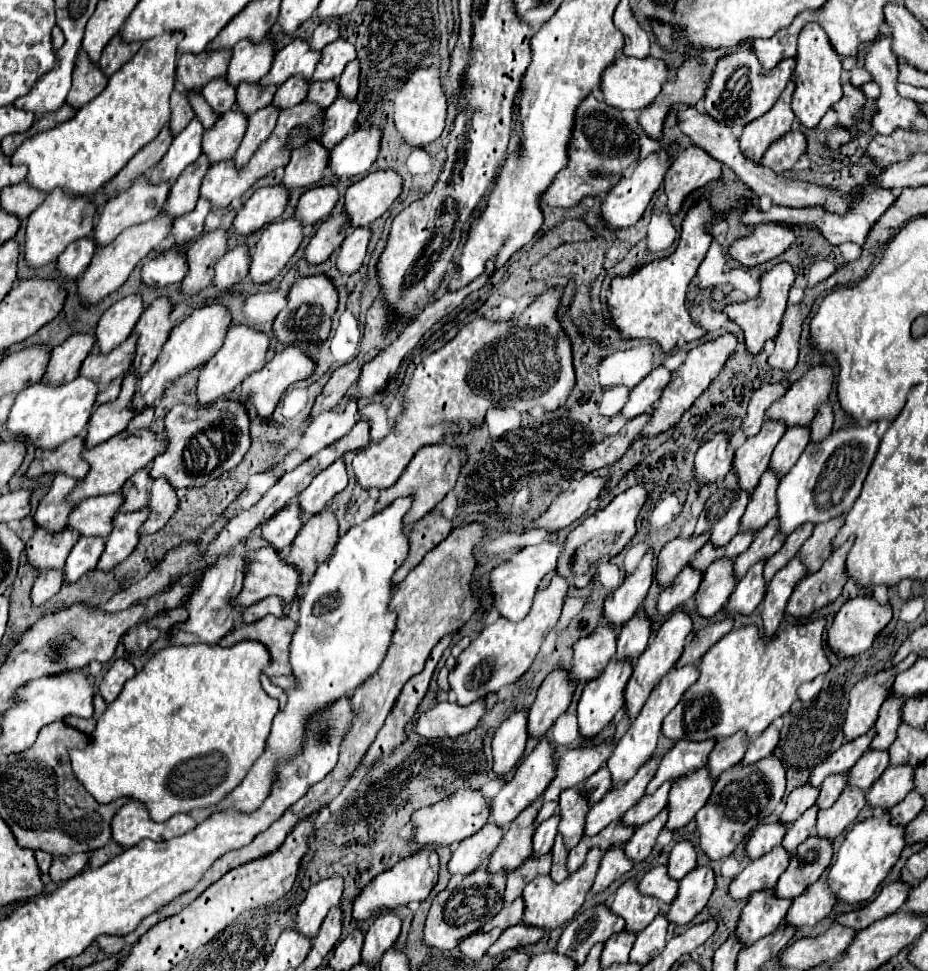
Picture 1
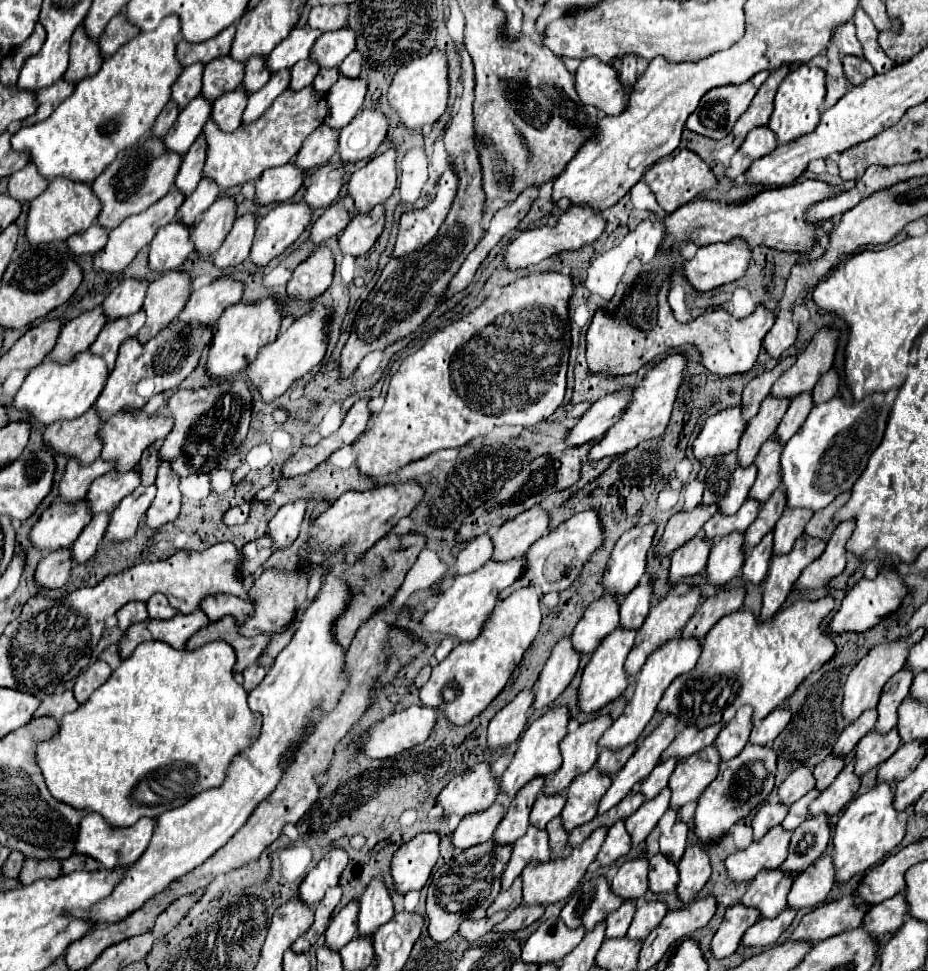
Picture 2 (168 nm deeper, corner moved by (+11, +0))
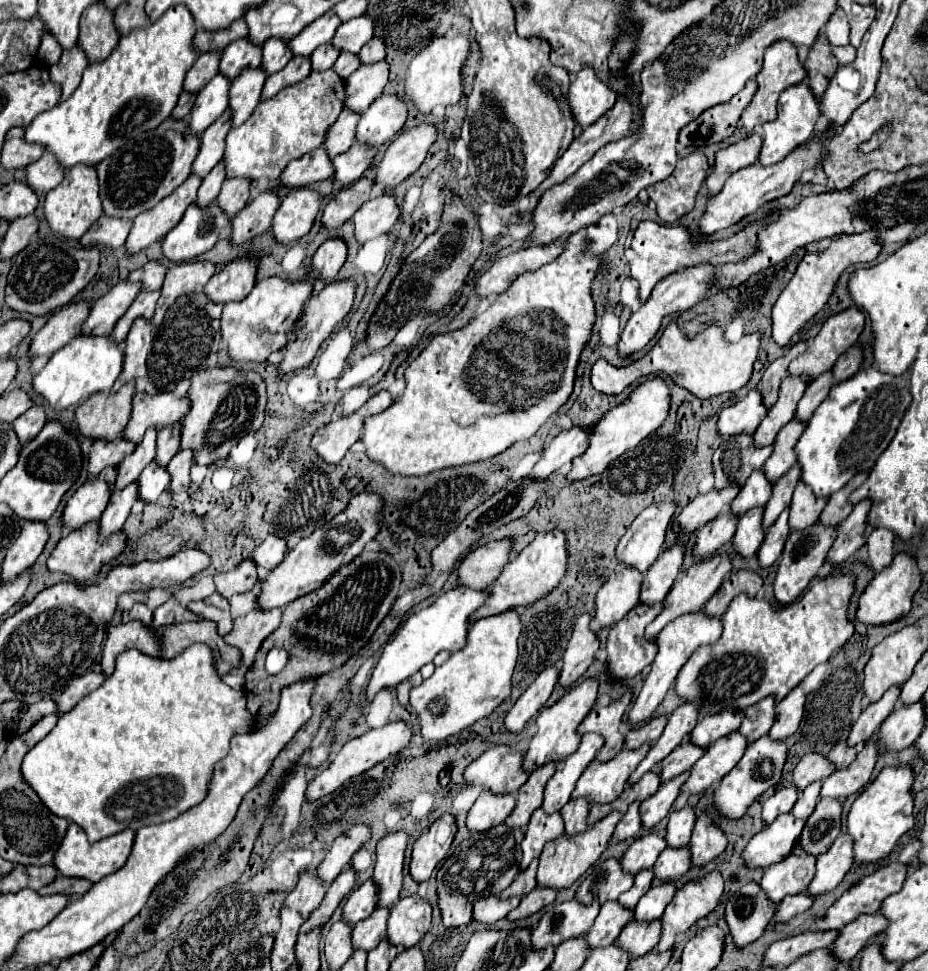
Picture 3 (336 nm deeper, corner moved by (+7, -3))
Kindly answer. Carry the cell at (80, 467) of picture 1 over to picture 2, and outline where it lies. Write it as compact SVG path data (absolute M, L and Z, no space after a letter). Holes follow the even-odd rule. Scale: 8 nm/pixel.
M95 408L77 420L57 420L45 430L45 440L55 450L77 456L81 464L91 464L101 454L101 438L97 436L103 420Z

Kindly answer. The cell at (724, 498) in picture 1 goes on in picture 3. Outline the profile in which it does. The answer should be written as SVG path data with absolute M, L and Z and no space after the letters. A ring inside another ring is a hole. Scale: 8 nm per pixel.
M737 435L723 439L719 449L713 455L713 473L715 473L715 489L721 491L725 487L737 485L743 487L745 479L761 469L769 459L773 447L757 449L753 445L751 435Z

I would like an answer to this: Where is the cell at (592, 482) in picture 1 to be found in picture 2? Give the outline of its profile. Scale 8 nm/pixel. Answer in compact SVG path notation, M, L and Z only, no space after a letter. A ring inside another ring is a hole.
M535 506L515 516L513 520L507 520L503 526L491 530L491 542L493 542L491 560L505 562L523 556L535 540L539 540L549 532L547 524L549 524L547 512Z

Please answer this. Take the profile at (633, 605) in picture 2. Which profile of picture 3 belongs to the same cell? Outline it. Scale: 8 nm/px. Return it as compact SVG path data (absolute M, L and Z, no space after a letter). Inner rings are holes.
M675 545L661 553L661 557L649 567L649 571L643 575L641 595L639 601L643 605L655 605L665 599L669 589L675 583L675 577L679 575L683 563L683 545Z

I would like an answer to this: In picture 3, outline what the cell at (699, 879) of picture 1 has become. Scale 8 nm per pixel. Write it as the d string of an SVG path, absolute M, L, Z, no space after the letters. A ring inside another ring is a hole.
M703 813L697 817L693 835L691 835L691 865L703 867L709 861L713 861L723 849L727 847L725 835L719 831L719 827Z

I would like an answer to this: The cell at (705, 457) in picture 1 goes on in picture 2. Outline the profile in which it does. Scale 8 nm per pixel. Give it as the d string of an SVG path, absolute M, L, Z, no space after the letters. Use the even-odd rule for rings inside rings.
M741 404L725 408L707 418L703 430L693 442L693 454L697 460L703 456L719 456L737 450L739 438L743 436L747 422L741 416Z

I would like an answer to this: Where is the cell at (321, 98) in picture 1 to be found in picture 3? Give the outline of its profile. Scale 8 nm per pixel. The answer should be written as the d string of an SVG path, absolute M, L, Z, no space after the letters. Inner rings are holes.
M341 53L339 55L339 59L335 61L335 65L333 65L333 71L341 77L341 79L347 79L357 67L359 67L361 63L359 63L359 59L355 57L355 55L349 55L349 53Z

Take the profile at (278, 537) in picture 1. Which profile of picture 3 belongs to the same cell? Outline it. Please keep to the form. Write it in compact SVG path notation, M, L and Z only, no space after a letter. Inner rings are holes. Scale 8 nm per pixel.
M243 559L235 569L215 575L217 593L221 593L227 599L235 593L251 591L255 583L257 583L257 565L253 559Z

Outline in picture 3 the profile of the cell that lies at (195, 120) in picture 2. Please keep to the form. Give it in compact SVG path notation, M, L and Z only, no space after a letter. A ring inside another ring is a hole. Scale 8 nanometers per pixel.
M215 75L211 83L197 93L195 105L187 117L187 127L191 135L201 135L213 121L217 121L227 109L229 81L223 75Z

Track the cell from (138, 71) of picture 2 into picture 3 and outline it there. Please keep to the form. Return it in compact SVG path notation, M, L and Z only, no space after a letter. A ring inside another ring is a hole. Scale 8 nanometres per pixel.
M171 7L153 25L121 37L105 61L85 69L81 85L67 101L37 115L37 119L25 127L25 141L47 147L65 171L75 165L97 167L121 145L159 127L171 117L177 97L183 91L185 73L195 63L191 47L193 35L195 23L189 9Z

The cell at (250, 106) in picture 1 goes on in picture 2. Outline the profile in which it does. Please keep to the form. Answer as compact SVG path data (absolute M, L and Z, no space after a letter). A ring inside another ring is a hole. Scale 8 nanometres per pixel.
M253 56L253 60L245 62L245 78L243 78L243 86L247 92L255 92L259 88L263 88L263 84L269 80L269 72L265 68L265 60L261 60L261 56Z

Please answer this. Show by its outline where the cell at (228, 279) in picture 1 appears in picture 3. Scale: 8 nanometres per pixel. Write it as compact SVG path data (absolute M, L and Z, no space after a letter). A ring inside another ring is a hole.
M261 193L245 209L241 209L233 219L231 245L241 247L257 235L263 235L271 227L273 211L279 207L279 197L275 193Z

